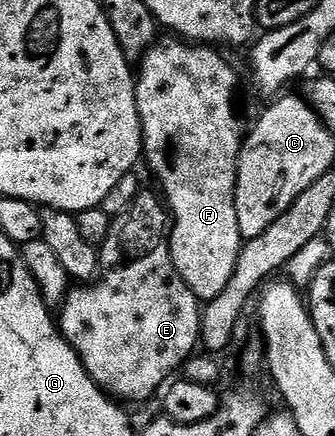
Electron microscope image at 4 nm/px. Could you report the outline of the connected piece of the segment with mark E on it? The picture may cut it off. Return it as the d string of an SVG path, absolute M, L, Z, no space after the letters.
M140 191L133 199L131 207L112 220L109 235L104 239L101 246L99 255L101 272L98 274L97 280L94 283L83 283L78 287L72 288L57 313L59 331L63 334L63 338L71 344L75 354L81 359L85 371L99 384L99 388L104 393L110 395L112 398L118 399L120 402L147 401L155 392L158 394L168 384L169 378L172 376L170 373L174 369L182 370L187 362L191 360L193 354L196 352L197 346L200 344L199 318L201 316L201 302L198 297L193 295L193 291L189 291L189 287L181 279L181 275L177 275L177 267L173 267L171 246L168 241L169 213L165 208L164 202L161 200L160 194L158 192L155 193Z

